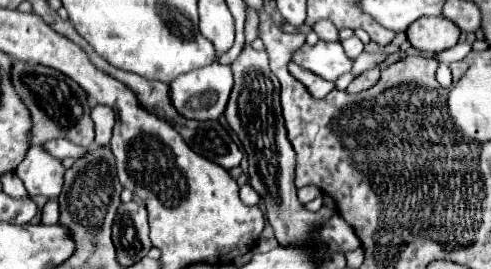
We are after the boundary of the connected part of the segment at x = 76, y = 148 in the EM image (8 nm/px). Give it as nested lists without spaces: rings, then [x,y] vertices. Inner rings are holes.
[[[55,139],[55,141],[47,141],[43,145],[43,149],[47,153],[51,153],[53,157],[57,159],[65,159],[65,157],[73,157],[73,159],[79,159],[79,157],[85,157],[87,155],[87,147],[81,147],[81,145],[75,145],[67,139]]]

